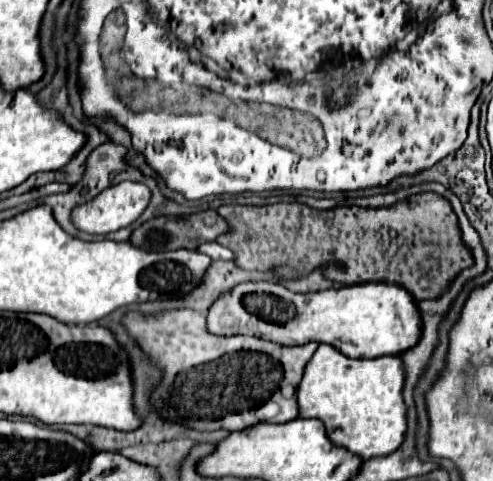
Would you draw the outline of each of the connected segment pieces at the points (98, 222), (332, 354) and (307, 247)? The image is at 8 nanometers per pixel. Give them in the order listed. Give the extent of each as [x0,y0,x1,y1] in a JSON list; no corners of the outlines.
[[70,181,150,235],[298,345,406,459],[216,193,472,299]]

